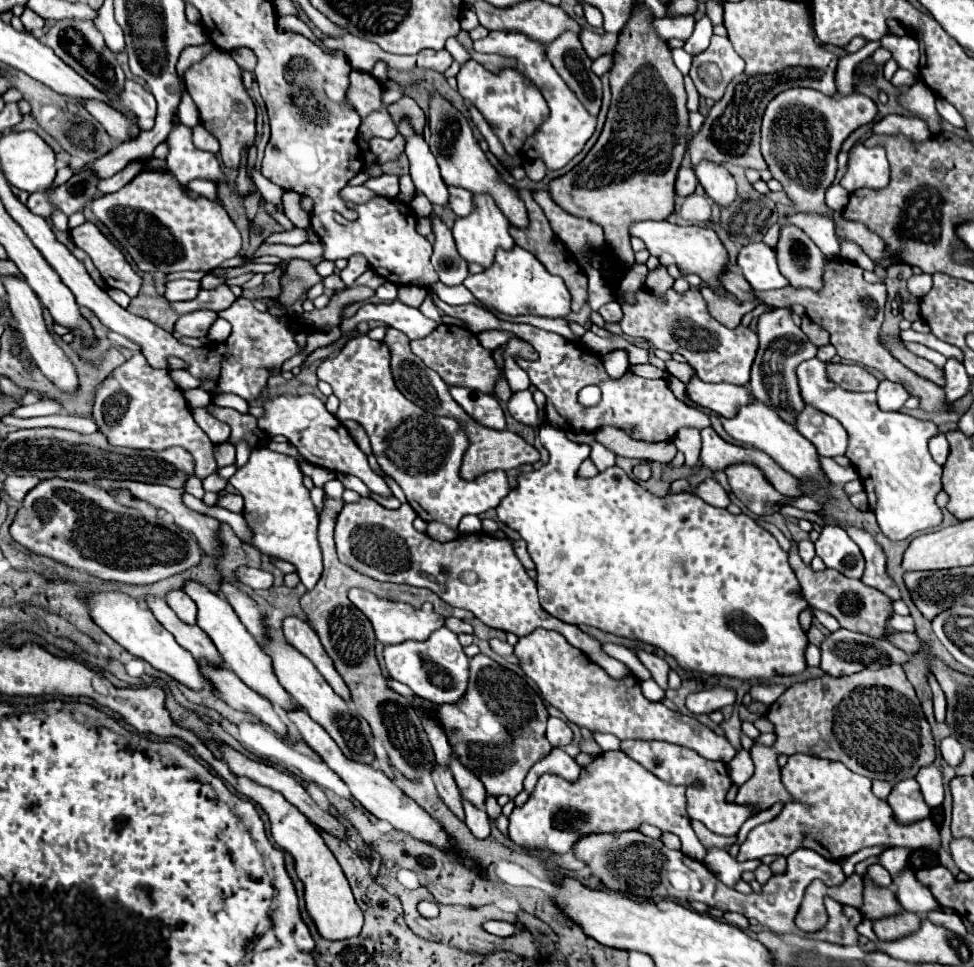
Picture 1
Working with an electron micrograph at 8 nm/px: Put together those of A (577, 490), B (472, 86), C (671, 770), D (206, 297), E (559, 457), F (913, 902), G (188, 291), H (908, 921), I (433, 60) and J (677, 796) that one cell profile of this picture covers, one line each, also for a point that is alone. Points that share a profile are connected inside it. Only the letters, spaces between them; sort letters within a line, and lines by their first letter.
A E
B
C
D
F
G
H
I
J

